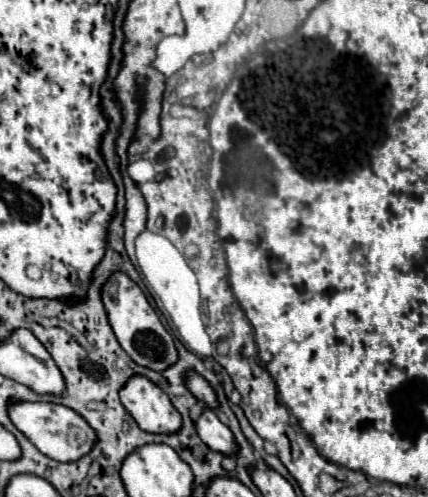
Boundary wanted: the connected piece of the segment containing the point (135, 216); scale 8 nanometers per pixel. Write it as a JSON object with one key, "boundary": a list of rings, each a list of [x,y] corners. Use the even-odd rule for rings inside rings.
{"boundary":[[[125,175],[125,197],[127,197],[127,217],[125,217],[125,249],[129,259],[135,261],[135,237],[145,229],[147,223],[147,203],[137,189],[137,183]]]}

